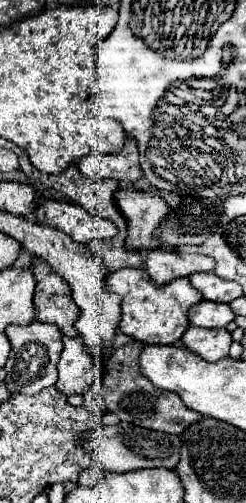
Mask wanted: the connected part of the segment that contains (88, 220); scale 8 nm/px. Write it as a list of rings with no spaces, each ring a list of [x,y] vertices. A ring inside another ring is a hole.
[[[46,200],[34,210],[34,216],[38,224],[56,228],[82,244],[96,238],[114,238],[118,234],[118,228],[110,220],[92,216],[78,204]]]

